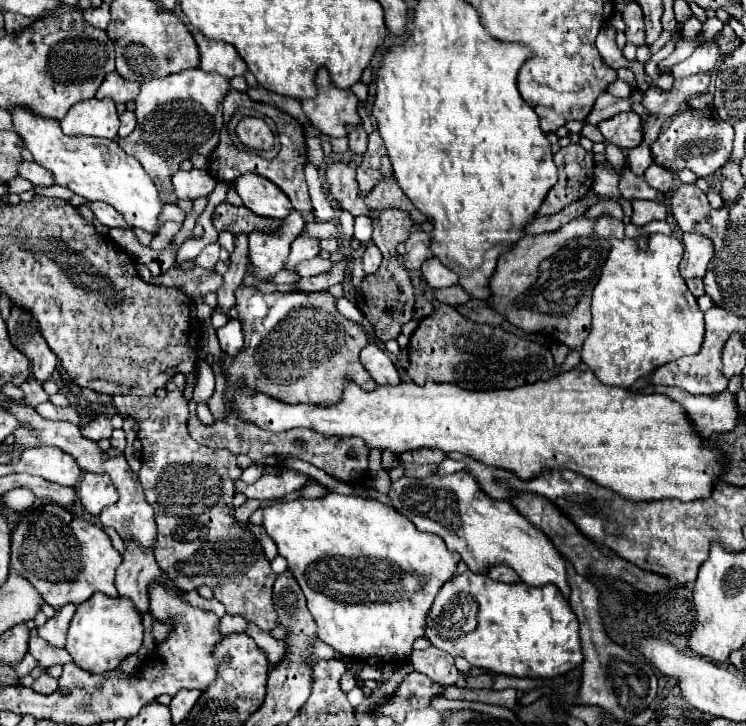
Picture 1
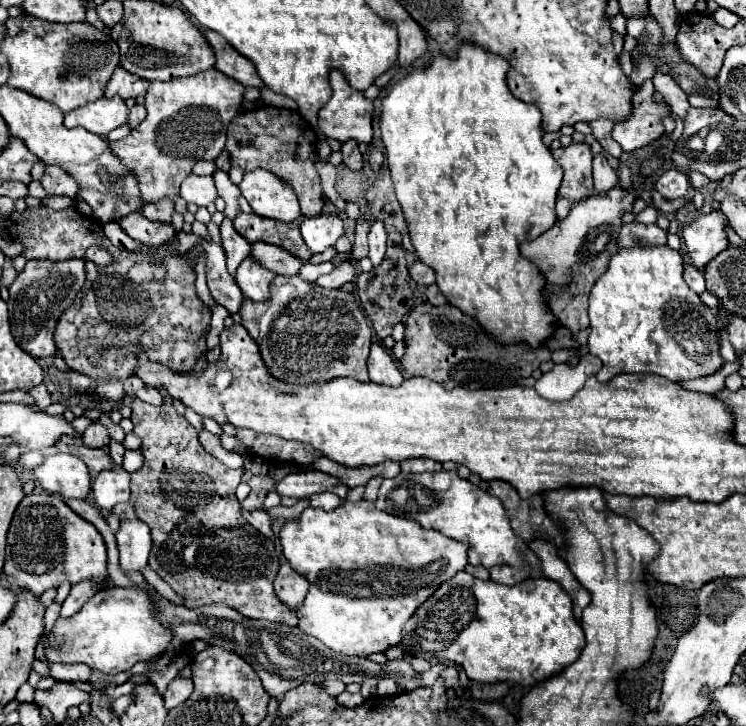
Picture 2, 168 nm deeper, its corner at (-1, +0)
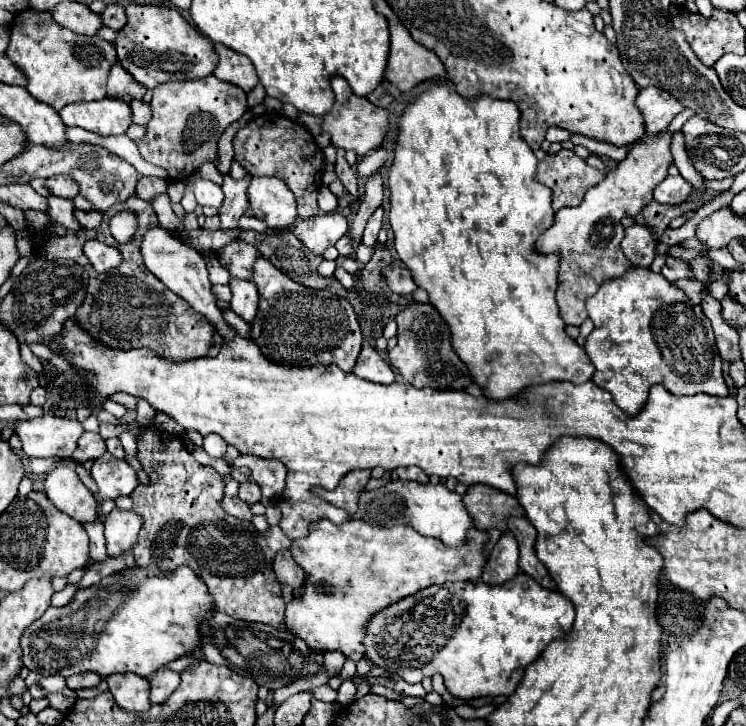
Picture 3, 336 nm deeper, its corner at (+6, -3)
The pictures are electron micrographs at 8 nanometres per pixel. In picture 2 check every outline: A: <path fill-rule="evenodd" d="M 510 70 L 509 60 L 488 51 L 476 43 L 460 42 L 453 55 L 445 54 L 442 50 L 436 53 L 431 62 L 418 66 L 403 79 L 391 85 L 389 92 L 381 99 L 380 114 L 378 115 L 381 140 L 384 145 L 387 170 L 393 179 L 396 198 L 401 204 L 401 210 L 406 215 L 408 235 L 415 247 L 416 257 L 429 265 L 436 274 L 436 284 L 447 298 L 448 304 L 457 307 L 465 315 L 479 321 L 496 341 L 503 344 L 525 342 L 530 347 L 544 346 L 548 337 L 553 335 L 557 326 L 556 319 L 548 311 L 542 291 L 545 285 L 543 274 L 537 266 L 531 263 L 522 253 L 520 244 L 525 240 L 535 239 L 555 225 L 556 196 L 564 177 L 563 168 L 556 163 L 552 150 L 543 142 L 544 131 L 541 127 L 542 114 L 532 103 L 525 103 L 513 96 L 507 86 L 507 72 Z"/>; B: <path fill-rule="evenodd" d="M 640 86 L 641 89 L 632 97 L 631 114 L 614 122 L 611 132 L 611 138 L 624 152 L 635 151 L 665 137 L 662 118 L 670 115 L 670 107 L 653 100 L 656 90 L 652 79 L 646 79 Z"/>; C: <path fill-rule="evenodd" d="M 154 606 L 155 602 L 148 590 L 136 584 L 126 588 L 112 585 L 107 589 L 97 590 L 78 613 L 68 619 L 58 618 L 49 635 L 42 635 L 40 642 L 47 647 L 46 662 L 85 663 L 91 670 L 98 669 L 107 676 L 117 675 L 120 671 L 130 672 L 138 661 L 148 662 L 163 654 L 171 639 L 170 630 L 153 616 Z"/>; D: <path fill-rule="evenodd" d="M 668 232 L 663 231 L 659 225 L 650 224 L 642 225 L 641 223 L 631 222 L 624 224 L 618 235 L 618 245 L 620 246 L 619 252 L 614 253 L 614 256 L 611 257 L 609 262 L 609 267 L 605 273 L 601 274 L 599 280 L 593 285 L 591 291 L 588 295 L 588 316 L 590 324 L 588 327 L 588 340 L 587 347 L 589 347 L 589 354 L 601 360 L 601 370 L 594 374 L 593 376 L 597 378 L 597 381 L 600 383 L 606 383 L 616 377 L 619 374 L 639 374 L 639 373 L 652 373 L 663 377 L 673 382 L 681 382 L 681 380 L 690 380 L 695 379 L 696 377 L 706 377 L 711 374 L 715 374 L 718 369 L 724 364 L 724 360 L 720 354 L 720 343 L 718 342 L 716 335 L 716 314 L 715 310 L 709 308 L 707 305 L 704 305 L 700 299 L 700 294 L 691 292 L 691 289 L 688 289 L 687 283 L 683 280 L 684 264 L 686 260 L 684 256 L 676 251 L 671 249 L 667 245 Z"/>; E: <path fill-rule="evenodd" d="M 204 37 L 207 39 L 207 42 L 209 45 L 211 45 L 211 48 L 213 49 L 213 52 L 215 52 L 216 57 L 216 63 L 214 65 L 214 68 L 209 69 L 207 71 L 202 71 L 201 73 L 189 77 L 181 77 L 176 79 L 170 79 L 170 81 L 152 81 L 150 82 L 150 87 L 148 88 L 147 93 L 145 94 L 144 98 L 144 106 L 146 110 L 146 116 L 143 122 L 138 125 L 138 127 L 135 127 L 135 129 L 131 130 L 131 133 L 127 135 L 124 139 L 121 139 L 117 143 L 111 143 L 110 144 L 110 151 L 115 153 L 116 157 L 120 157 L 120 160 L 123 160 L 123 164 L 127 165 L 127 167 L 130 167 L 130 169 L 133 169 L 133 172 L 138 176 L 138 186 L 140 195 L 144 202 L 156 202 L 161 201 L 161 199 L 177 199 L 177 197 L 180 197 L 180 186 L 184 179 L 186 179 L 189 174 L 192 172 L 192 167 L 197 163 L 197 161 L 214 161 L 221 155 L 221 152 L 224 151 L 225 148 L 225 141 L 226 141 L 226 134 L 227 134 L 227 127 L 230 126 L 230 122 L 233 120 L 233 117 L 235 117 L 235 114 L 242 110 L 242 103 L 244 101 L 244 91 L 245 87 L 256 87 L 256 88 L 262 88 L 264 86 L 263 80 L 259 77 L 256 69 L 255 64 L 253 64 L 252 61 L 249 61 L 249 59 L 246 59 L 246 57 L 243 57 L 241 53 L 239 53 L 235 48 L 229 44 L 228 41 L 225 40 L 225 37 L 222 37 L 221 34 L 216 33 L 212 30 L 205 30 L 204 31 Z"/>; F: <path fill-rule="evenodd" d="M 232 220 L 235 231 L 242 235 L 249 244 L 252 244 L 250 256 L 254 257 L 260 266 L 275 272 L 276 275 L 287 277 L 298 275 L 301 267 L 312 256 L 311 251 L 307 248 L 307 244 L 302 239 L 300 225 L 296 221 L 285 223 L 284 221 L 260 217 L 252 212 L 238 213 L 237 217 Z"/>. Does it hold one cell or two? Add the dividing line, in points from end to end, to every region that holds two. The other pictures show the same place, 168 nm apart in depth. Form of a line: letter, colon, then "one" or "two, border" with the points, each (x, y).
A: one
B: one
C: one
D: two, border (666, 244), (643, 246), (620, 248)
E: two, border (214, 68), (230, 76), (245, 86)
F: two, border (251, 243), (264, 241), (276, 244), (305, 261)

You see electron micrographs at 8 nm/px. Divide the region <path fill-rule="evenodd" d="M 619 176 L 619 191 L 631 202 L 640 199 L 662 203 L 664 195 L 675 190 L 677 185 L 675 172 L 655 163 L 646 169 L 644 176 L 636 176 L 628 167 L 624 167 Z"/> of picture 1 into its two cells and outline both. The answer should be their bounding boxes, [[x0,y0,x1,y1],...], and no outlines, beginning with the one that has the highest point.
[[644,163,677,194],[619,167,665,203]]

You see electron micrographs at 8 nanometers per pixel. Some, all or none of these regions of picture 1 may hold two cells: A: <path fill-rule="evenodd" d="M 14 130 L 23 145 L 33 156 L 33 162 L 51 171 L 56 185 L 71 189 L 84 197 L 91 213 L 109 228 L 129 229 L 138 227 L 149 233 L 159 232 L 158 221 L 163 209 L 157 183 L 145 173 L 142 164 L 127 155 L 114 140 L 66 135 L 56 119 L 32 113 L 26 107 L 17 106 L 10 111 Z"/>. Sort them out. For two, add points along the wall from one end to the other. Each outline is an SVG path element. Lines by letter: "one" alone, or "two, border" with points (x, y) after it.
A: two, border (88, 203), (96, 200), (107, 202), (119, 212), (130, 227)

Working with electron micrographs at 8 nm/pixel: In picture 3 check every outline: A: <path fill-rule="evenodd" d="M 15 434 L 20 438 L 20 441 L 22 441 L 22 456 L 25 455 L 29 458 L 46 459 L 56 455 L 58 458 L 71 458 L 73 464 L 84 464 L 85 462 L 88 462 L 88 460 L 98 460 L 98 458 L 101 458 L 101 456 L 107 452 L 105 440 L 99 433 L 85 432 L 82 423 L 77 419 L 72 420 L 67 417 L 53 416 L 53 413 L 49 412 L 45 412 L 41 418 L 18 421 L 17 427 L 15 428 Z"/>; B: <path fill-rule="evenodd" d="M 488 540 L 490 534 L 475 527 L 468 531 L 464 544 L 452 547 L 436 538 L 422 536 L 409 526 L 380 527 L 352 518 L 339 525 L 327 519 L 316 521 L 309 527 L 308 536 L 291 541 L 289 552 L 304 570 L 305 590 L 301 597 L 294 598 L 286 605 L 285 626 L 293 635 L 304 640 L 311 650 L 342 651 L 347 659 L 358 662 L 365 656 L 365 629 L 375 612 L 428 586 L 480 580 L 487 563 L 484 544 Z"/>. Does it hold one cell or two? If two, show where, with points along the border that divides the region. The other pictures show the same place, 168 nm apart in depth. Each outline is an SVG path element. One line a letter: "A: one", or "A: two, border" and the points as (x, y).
A: two, border (84, 430), (77, 440), (71, 457)
B: one

